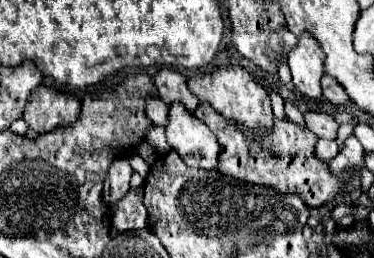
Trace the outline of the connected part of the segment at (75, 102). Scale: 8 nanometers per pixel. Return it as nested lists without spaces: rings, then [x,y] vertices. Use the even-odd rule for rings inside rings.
[[[38,86],[30,104],[26,104],[24,120],[38,134],[46,134],[56,126],[72,124],[80,112],[80,100],[72,94],[60,92],[50,86]]]

